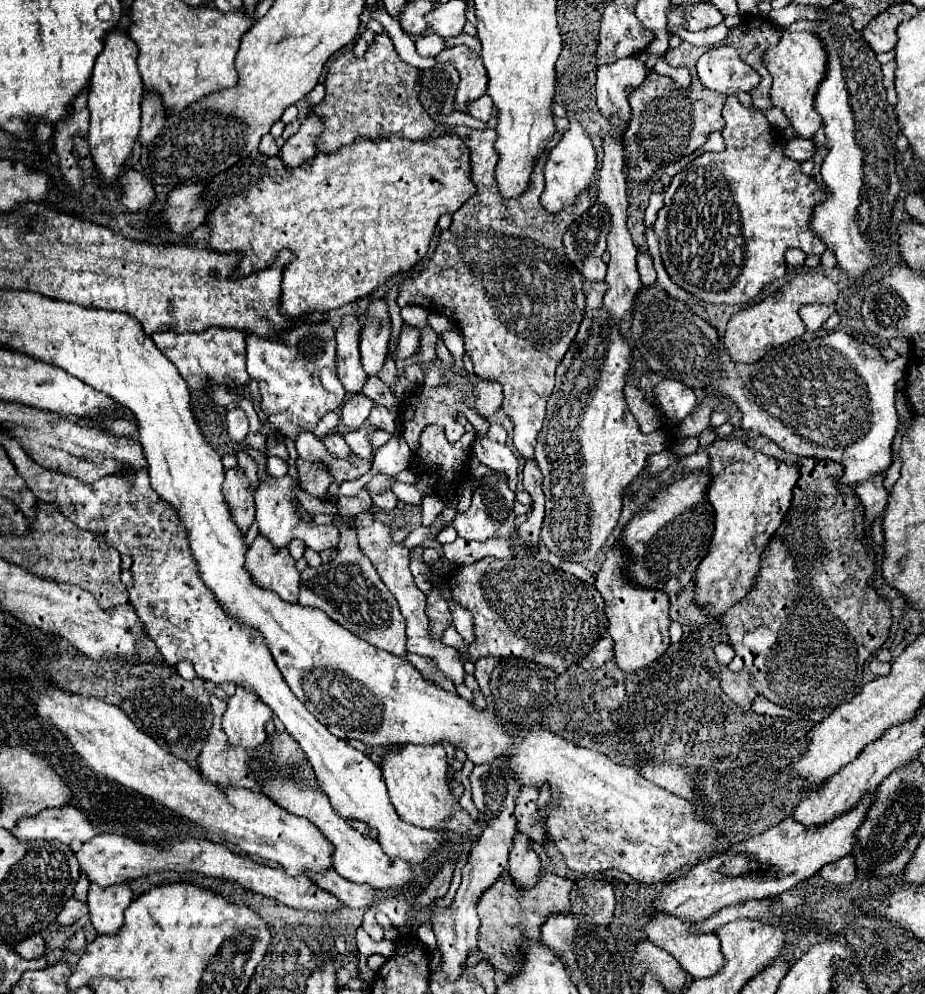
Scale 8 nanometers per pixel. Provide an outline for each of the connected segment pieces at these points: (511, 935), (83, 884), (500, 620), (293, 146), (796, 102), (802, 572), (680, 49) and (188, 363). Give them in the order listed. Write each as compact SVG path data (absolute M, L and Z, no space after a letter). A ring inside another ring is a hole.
M503 872L501 878L493 886L489 886L483 896L477 902L477 914L481 918L479 926L479 942L477 950L469 954L467 964L475 964L481 958L487 958L497 970L503 974L511 974L515 966L519 966L519 940L521 936L531 936L539 940L539 926L551 912L563 912L569 910L569 892L573 890L575 882L569 878L561 878L551 872L541 872L539 882L529 890L519 890L515 886L515 880L509 876L509 872Z
M83 874L80 879L77 881L73 897L81 900L81 902L87 903L87 894L89 890L89 884L91 884L91 880Z
M487 556L487 558L479 560L479 562L469 564L469 566L467 566L467 574L461 574L461 568L457 568L457 570L449 572L449 574L445 576L445 580L447 580L447 584L443 584L443 586L445 586L447 590L451 590L453 602L457 602L459 606L467 608L467 610L471 612L471 616L473 616L473 622L475 622L475 626L473 626L475 638L473 638L469 644L465 644L465 650L459 650L461 662L467 662L467 660L469 660L469 662L477 662L477 660L483 658L483 656L497 656L497 658L515 656L515 658L531 658L533 662L539 662L539 664L543 664L543 666L549 666L549 668L555 670L557 674L563 674L571 664L575 664L579 658L583 658L583 656L587 654L587 650L589 650L595 642L599 642L601 636L607 634L607 618L605 618L605 614L603 614L603 600L601 600L601 594L595 590L595 586L581 582L581 580L575 578L573 574L567 574L567 572L563 572L563 570L557 570L557 568L553 568L551 564L549 564L549 568L533 568L533 566L531 566L531 558L503 558L503 560L499 560L499 558Z
M309 112L303 120L299 132L291 136L285 146L279 150L279 156L283 158L285 166L299 166L299 162L305 162L307 158L313 158L317 154L315 140L323 132L323 118L315 112Z
M783 32L779 44L765 54L765 66L773 76L771 86L771 104L779 106L791 122L793 132L799 138L811 138L821 128L821 118L813 108L815 86L819 86L819 78L823 78L825 70L825 50L821 42L813 34L805 32Z
M763 436L749 438L747 446L779 462L797 464L801 476L793 488L791 508L763 552L757 584L741 602L733 604L721 616L721 642L729 642L735 650L729 668L751 670L755 690L777 706L829 712L853 698L833 696L831 690L861 690L863 666L887 640L891 626L891 612L871 586L875 554L863 534L863 504L855 490L839 488L839 470L843 468L835 466L835 462L819 462L817 458L797 458L793 462L791 454L777 450L773 442L767 442Z
M681 42L677 48L669 48L665 52L665 60L669 66L687 66L689 70L693 70L697 62L697 46Z
M207 328L203 332L159 332L151 336L157 348L177 366L179 374L187 382L189 390L207 390L213 386L223 386L229 390L237 390L251 382L245 370L245 334L235 328Z

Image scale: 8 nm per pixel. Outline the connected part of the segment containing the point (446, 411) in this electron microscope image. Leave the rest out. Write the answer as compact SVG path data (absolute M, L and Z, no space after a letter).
M439 384L439 386L417 386L411 390L411 394L405 396L405 400L399 406L399 418L401 418L401 436L405 438L405 442L409 444L409 448L415 452L419 448L419 436L423 426L436 424L444 427L447 439L450 442L458 441L464 434L464 427L456 421L457 413L463 413L469 422L475 426L477 430L477 438L485 438L487 430L489 430L489 422L479 416L475 412L473 406L467 404L467 394L457 386L457 384Z

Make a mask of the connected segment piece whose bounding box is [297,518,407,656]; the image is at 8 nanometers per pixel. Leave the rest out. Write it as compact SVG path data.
M337 518L337 528L341 528L341 552L335 560L319 568L305 568L299 582L297 604L323 610L333 622L341 624L355 636L367 640L375 648L387 650L395 656L405 656L405 622L399 612L399 604L389 588L379 578L371 560L361 552L357 544L357 532L353 518Z

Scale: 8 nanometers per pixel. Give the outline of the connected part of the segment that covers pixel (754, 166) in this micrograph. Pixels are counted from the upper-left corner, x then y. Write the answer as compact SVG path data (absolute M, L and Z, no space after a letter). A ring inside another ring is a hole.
M717 46L717 48L711 48L709 52L705 52L705 54L699 58L699 62L697 62L697 76L699 76L699 80L703 82L703 85L708 84L708 89L715 89L726 96L728 94L725 108L723 108L723 118L725 118L725 122L727 122L725 128L723 128L723 136L725 136L727 148L725 148L723 152L719 152L719 154L703 154L703 156L695 158L691 164L687 164L687 166L673 178L673 182L671 182L669 188L665 190L665 206L659 210L659 218L657 218L657 222L655 222L653 228L655 228L655 234L657 234L657 238L659 238L661 260L663 260L663 264L665 264L665 270L669 272L671 280L673 280L679 288L687 290L689 294L693 294L695 298L699 298L699 300L703 300L703 302L713 302L713 304L747 304L747 302L753 300L767 284L771 284L775 278L783 278L783 276L785 276L785 252L787 252L789 248L799 248L799 250L803 250L807 256L815 254L815 248L821 248L821 254L825 252L823 244L819 246L819 238L815 238L815 234L811 234L811 230L807 230L807 218L811 216L811 210L823 200L823 190L817 188L817 184L813 182L813 178L809 178L809 176L805 176L805 174L801 172L799 162L789 160L789 158L785 158L785 156L781 154L781 138L779 138L779 134L775 134L775 128L771 128L771 126L767 124L765 116L763 116L761 112L757 112L757 110L749 110L749 108L745 108L745 106L739 104L737 94L740 91L750 93L759 83L759 74L739 58L739 54L737 54L737 50L735 50L733 46Z

